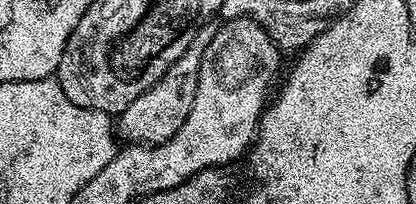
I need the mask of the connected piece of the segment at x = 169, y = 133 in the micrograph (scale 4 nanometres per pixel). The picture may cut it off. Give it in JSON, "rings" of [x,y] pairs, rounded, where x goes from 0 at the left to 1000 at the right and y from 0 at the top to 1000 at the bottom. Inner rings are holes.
{"rings":[[[517,88],[498,93],[476,142],[466,201],[447,221],[447,260],[399,338],[399,358],[341,475],[313,495],[303,534],[284,569],[284,662],[291,686],[315,691],[320,706],[373,711],[409,691],[428,632],[447,593],[457,554],[457,515],[466,515],[466,475],[476,456],[476,348],[486,319],[486,279],[495,260],[495,221],[519,176],[524,113]]]}

